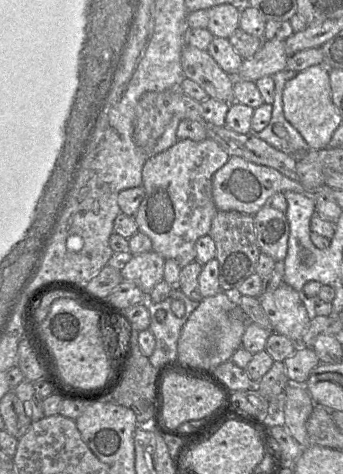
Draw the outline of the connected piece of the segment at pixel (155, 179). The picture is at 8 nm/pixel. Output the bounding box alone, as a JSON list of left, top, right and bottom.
[134,138,230,267]

